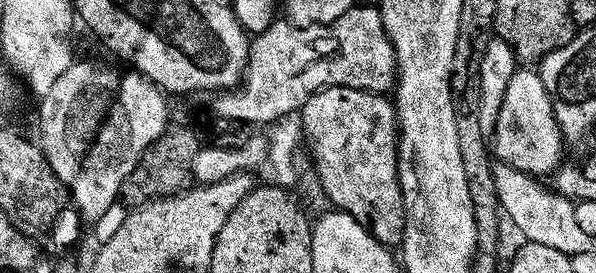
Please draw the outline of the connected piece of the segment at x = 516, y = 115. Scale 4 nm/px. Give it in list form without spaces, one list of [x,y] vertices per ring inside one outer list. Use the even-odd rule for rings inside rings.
[[[529,66],[518,67],[517,73],[507,82],[507,90],[501,99],[497,121],[493,123],[491,129],[491,152],[500,163],[510,164],[513,168],[518,168],[520,172],[527,172],[534,178],[545,178],[545,175],[556,173],[563,163],[563,155],[567,145],[561,135],[561,128],[557,125],[557,120],[553,116],[553,100],[549,92],[543,86],[540,71],[533,72]]]

